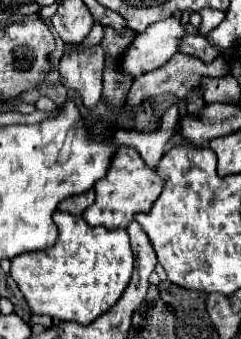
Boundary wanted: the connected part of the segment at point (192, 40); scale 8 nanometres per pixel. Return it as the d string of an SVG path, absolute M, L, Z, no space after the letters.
M186 34L180 42L180 52L198 56L204 64L210 64L218 56L218 50L212 48L202 34Z

